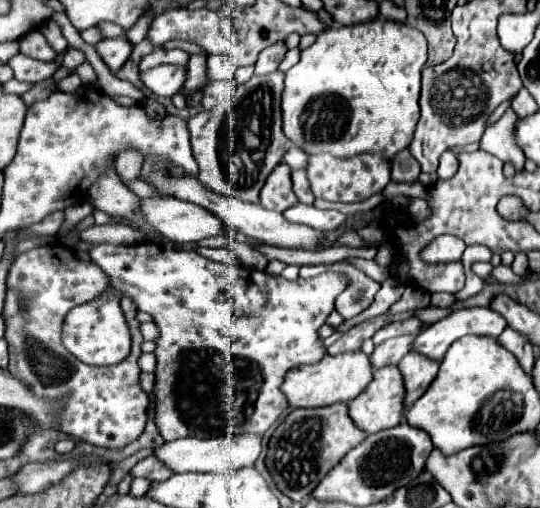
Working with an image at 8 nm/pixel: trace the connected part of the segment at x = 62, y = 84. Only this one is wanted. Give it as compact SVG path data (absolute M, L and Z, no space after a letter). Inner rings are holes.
M72 72L70 76L66 76L62 78L61 81L56 84L58 88L60 88L63 92L76 92L76 88L82 84L82 80L80 80L80 76L76 74L76 72Z

